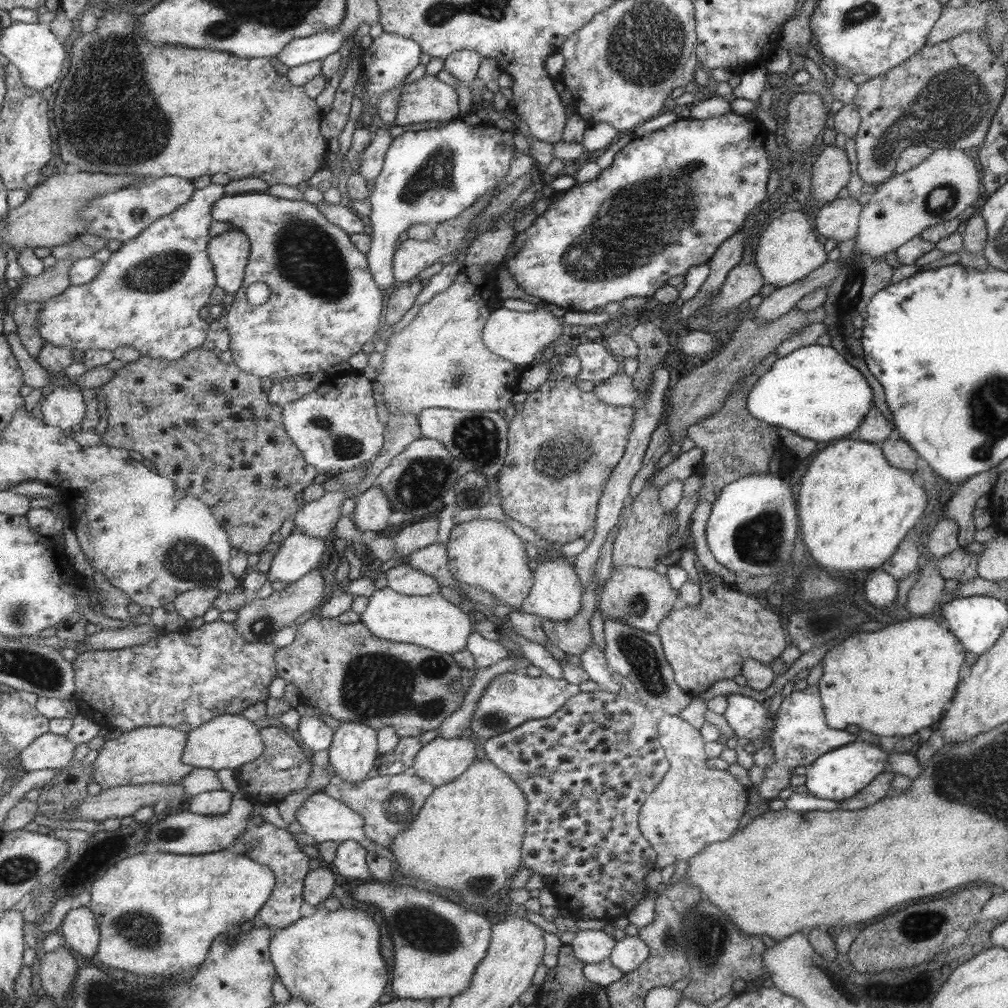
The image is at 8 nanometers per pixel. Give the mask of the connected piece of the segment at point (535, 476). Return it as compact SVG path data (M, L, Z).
M565 377L561 380L548 380L538 390L529 393L527 399L522 404L522 411L517 413L509 424L507 448L507 457L504 466L499 470L500 479L498 479L498 496L500 496L500 504L502 504L503 512L512 520L518 520L525 526L529 526L538 536L546 539L550 543L564 545L574 542L577 538L582 538L584 533L590 526L596 526L598 520L598 508L600 508L602 494L605 490L605 484L609 478L612 478L613 470L620 464L622 457L628 450L629 438L634 432L634 417L636 412L633 407L612 406L602 402L594 391L583 392L578 389L576 383L572 383Z

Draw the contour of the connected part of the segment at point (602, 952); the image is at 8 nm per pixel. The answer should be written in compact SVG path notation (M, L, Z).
M602 929L578 930L570 945L580 961L590 964L611 958L613 950L617 946L617 940L611 938Z

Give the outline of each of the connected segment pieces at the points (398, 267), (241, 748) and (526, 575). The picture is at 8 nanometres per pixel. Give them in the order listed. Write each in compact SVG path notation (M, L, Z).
M499 186L494 187L484 198L481 198L472 209L466 210L460 217L436 224L434 226L436 235L434 235L432 239L419 241L409 238L402 242L393 256L393 274L395 281L403 283L413 282L417 280L422 270L436 264L442 256L444 257L446 254L452 254L456 252L456 250L460 250L462 244L464 244L464 238L466 238L466 236L470 234L470 230L472 230L472 222L482 214L483 210L491 203L492 198L494 198L498 192L500 192Z
M242 715L217 716L214 720L206 722L205 725L190 731L188 736L182 762L189 763L196 768L210 768L215 771L230 768L236 771L240 766L257 761L259 757L262 757L262 752L265 752L265 745L262 744L258 728Z
M474 519L455 524L445 546L450 572L458 581L484 588L496 598L498 605L506 604L514 608L514 613L520 611L524 598L529 596L530 588L534 586L534 580L524 552L524 542L502 521Z

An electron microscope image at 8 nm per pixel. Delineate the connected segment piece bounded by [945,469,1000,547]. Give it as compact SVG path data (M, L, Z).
M995 469L971 476L946 505L945 518L954 520L960 528L960 533L958 533L960 546L964 547L975 541L976 527L972 515L977 512L976 501L983 494L990 494L999 476L1000 472Z

